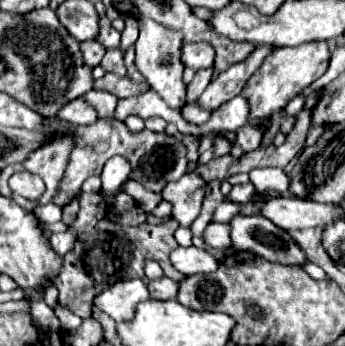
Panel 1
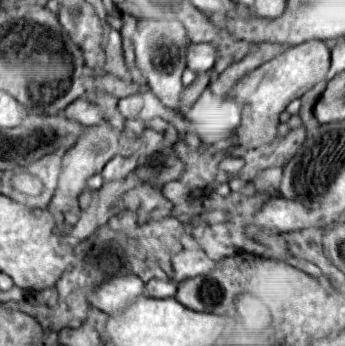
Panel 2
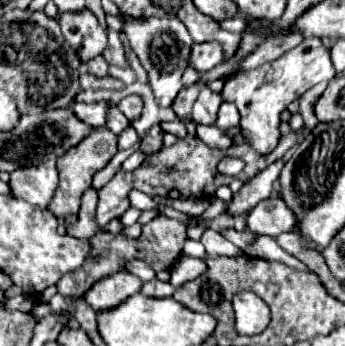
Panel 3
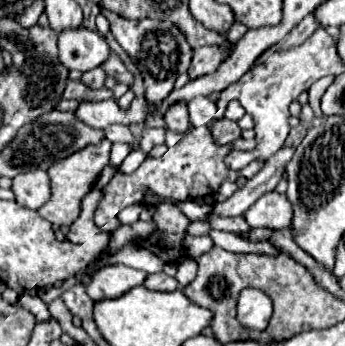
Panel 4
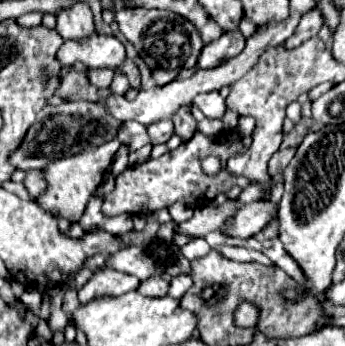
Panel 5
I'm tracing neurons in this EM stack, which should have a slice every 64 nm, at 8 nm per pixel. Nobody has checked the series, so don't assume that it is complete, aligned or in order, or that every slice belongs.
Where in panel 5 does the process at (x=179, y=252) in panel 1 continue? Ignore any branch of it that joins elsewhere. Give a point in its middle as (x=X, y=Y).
(x=180, y=285)

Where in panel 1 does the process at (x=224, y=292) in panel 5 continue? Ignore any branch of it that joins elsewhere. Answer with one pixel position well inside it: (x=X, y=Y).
(x=300, y=315)

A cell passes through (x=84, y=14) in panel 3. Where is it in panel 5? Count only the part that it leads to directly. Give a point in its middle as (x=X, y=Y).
(x=103, y=52)

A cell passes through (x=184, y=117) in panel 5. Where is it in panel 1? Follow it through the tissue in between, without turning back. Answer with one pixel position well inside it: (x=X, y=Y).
(x=203, y=78)

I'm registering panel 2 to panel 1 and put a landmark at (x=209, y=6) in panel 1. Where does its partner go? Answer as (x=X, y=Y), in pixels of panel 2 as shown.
(x=209, y=6)

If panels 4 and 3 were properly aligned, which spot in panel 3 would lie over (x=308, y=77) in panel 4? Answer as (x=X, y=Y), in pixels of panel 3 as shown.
(x=302, y=83)

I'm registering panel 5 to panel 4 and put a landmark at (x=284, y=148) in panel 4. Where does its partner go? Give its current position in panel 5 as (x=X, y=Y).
(x=278, y=154)

